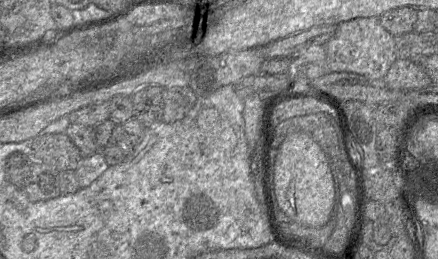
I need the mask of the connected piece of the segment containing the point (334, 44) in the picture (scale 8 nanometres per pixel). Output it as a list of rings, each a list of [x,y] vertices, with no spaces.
[[[378,17],[355,18],[338,24],[325,50],[328,73],[351,72],[368,79],[383,79],[399,57],[395,37],[381,25]]]

